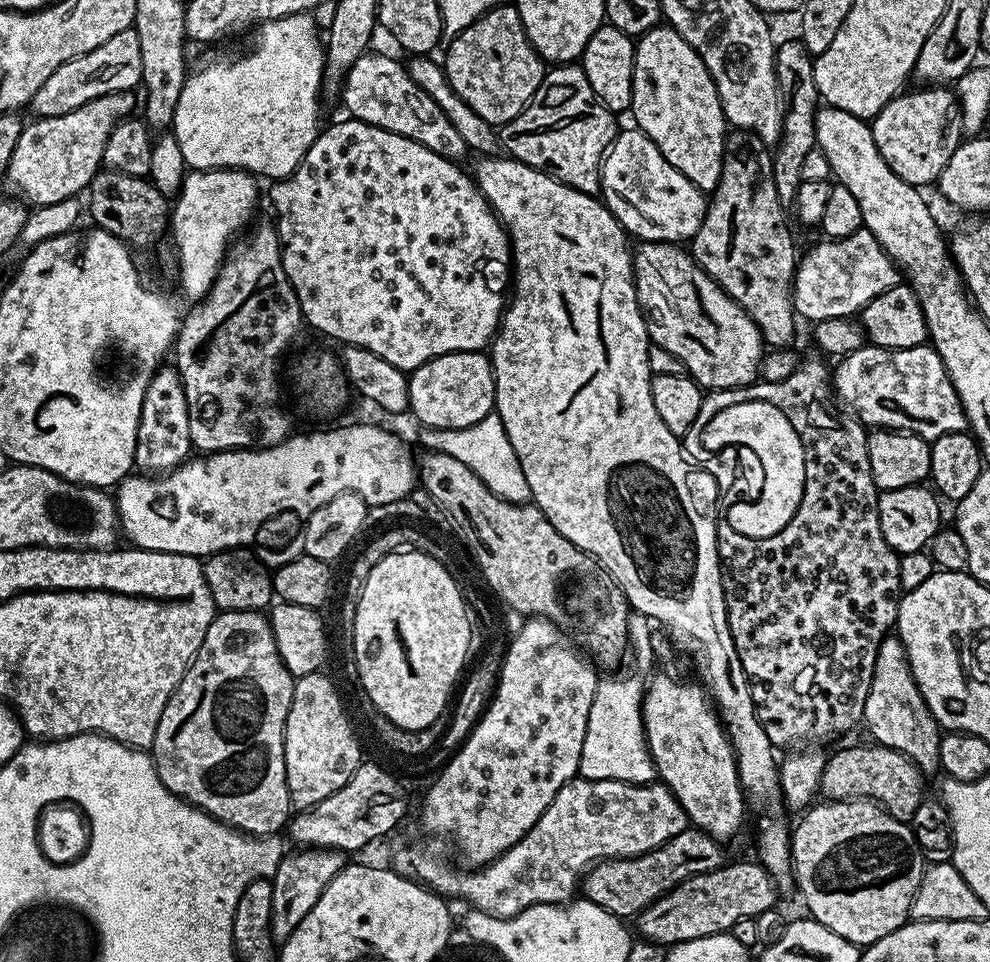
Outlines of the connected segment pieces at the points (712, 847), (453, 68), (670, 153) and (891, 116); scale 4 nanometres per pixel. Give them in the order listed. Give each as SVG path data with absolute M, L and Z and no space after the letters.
M689 826L682 834L674 834L674 838L646 854L593 864L582 877L583 899L602 906L602 910L614 918L635 918L642 909L650 906L658 897L665 896L670 889L677 888L684 880L721 867L726 857L720 848L723 848L721 841L695 826Z
M497 3L484 16L466 26L462 34L451 37L448 57L442 67L450 86L486 122L493 126L509 124L528 105L538 86L544 81L545 61L526 38L522 18L515 3Z
M657 26L635 41L632 107L635 127L662 150L662 158L682 170L694 186L710 194L720 181L724 161L726 121L714 78L700 55L670 26Z
M920 86L915 90L896 95L877 114L871 121L872 133L882 158L886 158L886 166L898 178L917 186L935 185L962 139L960 102L948 86Z

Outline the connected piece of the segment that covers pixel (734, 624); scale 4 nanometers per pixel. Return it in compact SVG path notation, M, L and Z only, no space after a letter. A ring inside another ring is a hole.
M820 356L808 358L801 364L790 377L782 382L768 382L758 380L746 386L736 388L707 391L698 408L698 415L691 423L689 430L682 438L684 452L692 450L692 458L699 457L703 451L702 434L706 424L724 408L742 404L744 402L764 401L779 408L786 415L790 424L799 434L802 446L805 450L805 462L808 464L808 496L804 496L804 504L800 504L800 512L796 512L796 520L788 524L788 532L784 532L784 556L756 556L756 560L728 560L728 564L720 564L720 568L728 568L728 594L724 597L728 621L730 622L730 634L736 643L738 658L742 662L742 670L748 675L748 685L752 691L752 697L756 703L756 716L760 719L766 730L766 738L777 749L792 750L805 742L820 742L816 740L832 740L843 732L851 730L855 724L859 725L864 719L864 707L866 706L866 694L870 694L870 682L874 678L874 662L878 658L878 646L890 629L896 623L896 615L900 609L900 560L901 557L893 552L891 546L882 538L882 526L878 522L878 489L874 482L874 474L870 470L870 450L868 449L869 429L856 419L855 415L843 416L836 408L827 408L820 400L824 391L831 389L831 369L827 368L827 361ZM732 576L740 580L740 584L732 584Z

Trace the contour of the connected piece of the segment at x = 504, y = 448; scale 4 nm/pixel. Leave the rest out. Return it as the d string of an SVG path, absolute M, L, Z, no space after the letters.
M494 410L472 426L462 428L432 428L421 425L416 438L421 449L425 451L441 451L450 454L468 466L476 477L485 482L487 488L498 494L504 501L512 504L525 504L531 501L529 482L522 471L522 464L514 453L510 438L506 437L505 427L502 426L501 416Z

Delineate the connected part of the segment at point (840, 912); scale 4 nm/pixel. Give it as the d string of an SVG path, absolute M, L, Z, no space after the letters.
M828 800L827 802L813 803L811 807L803 813L804 816L791 829L792 834L792 875L795 887L800 887L800 892L804 895L804 904L808 907L807 915L811 919L818 921L826 930L834 930L834 934L839 934L841 938L846 938L846 942L854 942L857 946L867 946L878 942L878 938L886 938L886 934L894 934L902 925L909 923L912 915L912 903L914 894L922 882L922 874L926 867L925 849L921 848L920 841L916 838L916 833L908 824L898 822L884 808L874 800Z

